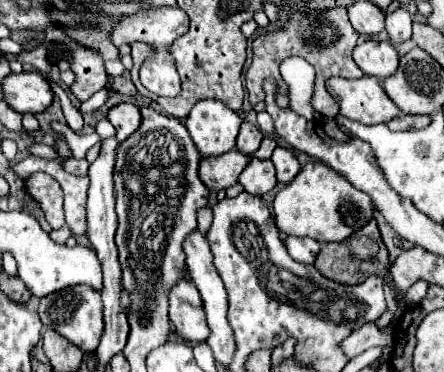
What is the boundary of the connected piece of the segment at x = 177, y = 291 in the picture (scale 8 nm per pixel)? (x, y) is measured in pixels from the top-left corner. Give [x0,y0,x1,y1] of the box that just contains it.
[170,281,208,343]

